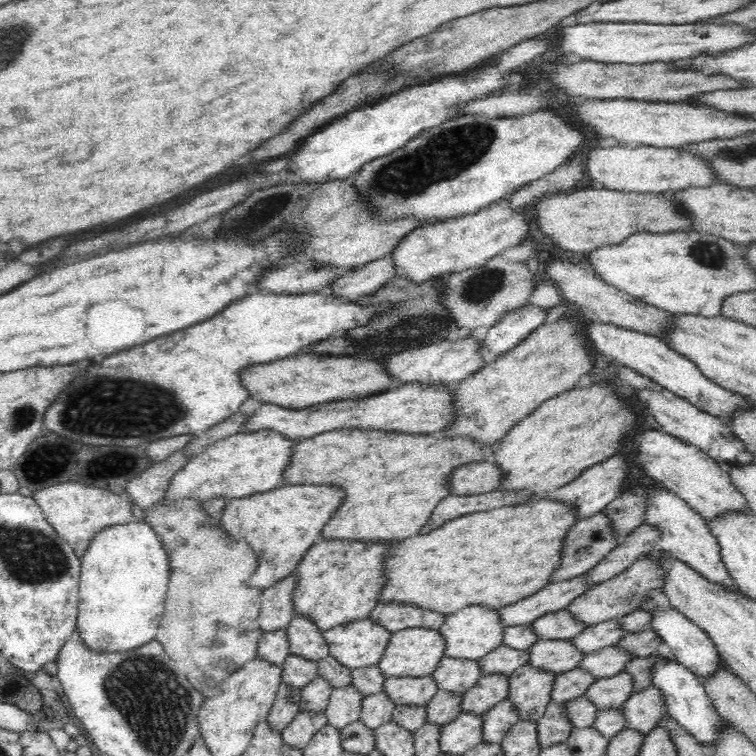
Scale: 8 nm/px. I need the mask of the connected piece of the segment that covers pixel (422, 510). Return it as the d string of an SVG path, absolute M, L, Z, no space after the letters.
M340 428L331 430L331 432L326 432L308 439L304 439L303 442L300 442L292 452L292 460L290 466L284 470L282 476L283 485L291 484L338 484L340 488L346 490L346 502L338 508L336 516L324 526L322 530L322 538L324 540L332 540L332 538L346 538L346 540L374 540L374 542L382 541L396 541L400 539L405 539L408 537L414 537L419 534L419 530L428 522L434 508L440 500L444 500L446 496L450 495L450 474L454 468L462 466L462 464L472 464L472 462L484 462L486 461L494 452L494 449L498 447L500 442L495 442L492 449L485 448L481 446L475 440L471 438L445 438L443 432L429 433L429 434L410 434L404 432L383 432L380 429L355 429L355 428Z

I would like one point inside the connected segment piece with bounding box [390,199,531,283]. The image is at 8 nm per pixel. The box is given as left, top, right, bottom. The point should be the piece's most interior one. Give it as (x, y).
(439, 249)

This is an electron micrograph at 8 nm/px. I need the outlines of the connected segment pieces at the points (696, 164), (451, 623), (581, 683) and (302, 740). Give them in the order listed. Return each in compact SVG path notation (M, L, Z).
M598 147L587 152L586 172L588 178L592 179L592 187L620 192L664 193L717 183L716 175L706 159L694 156L680 147Z
M470 605L461 608L451 615L447 615L444 624L439 628L442 637L446 639L444 656L478 660L486 656L486 653L492 652L502 645L505 627L502 625L500 615L498 615L496 609L482 605Z
M580 667L573 668L568 672L556 673L550 701L566 703L569 700L581 697L596 680L596 676Z
M301 709L292 722L282 730L282 740L290 747L302 749L316 732L326 725L328 721L324 712L316 714Z

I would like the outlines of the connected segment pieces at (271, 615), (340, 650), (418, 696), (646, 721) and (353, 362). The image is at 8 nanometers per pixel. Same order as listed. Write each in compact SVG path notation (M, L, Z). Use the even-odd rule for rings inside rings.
M296 574L276 582L274 586L265 588L262 592L262 606L259 606L257 620L262 632L272 632L285 629L296 617L292 594L298 587L299 579Z
M370 617L353 620L323 631L329 655L349 669L376 665L392 633Z
M432 675L389 676L383 690L396 705L425 706L437 693L438 685Z
M652 686L633 693L619 710L626 717L627 729L645 734L658 727L658 722L667 714L662 691Z
M301 352L298 355L286 356L272 363L255 365L246 368L241 373L242 385L250 391L250 397L266 404L277 404L288 409L302 409L313 407L332 400L364 399L378 390L389 390L394 387L392 376L386 372L382 362L376 360L358 360L350 356L326 356L312 352Z

